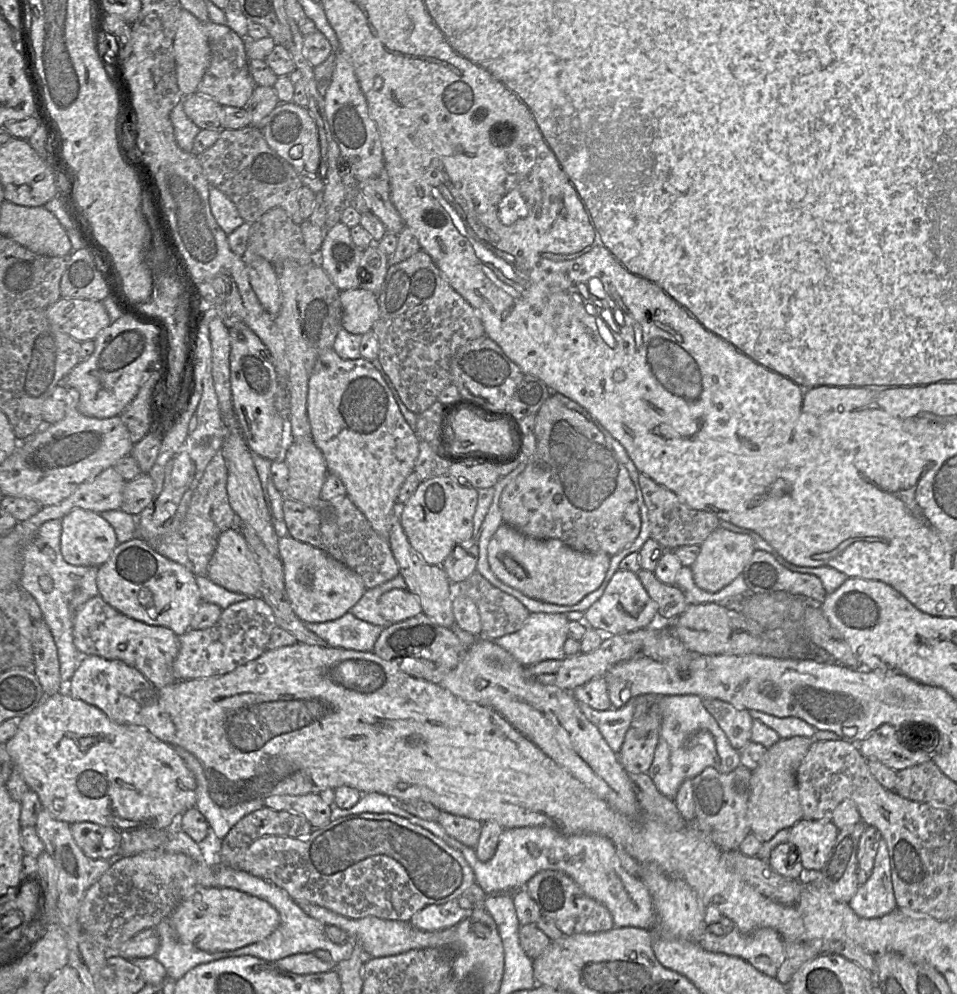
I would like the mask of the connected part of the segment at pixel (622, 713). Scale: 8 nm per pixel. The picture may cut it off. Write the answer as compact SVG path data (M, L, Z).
M634 700L627 702L622 708L606 711L595 710L583 703L580 703L580 707L587 719L598 728L611 750L618 755L625 735L632 726Z

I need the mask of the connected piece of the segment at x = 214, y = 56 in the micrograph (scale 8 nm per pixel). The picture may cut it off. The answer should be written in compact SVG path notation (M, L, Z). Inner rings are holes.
M208 21L203 23L203 28L209 44L210 59L197 86L197 92L214 99L222 106L244 108L256 87L249 71L245 39L225 24L220 25Z

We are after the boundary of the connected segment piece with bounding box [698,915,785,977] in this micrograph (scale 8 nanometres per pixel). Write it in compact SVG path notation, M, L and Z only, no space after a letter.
M722 915L722 918L706 927L698 944L706 951L739 957L750 963L763 974L776 977L781 964L785 960L785 951L780 934L772 928L759 928L751 933L742 933L737 925Z

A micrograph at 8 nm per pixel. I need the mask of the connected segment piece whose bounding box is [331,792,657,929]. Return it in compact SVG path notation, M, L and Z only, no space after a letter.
M380 793L362 794L360 800L349 809L331 806L331 820L360 813L391 813L427 829L449 846L459 851L486 895L513 894L523 889L536 873L543 870L561 871L571 877L589 897L602 903L611 913L614 927L653 928L657 917L652 896L639 877L629 874L621 865L615 845L606 837L597 834L567 835L547 826L504 829L499 836L493 857L481 862L473 848L467 847L448 835L436 821L421 819L399 806L399 802Z

